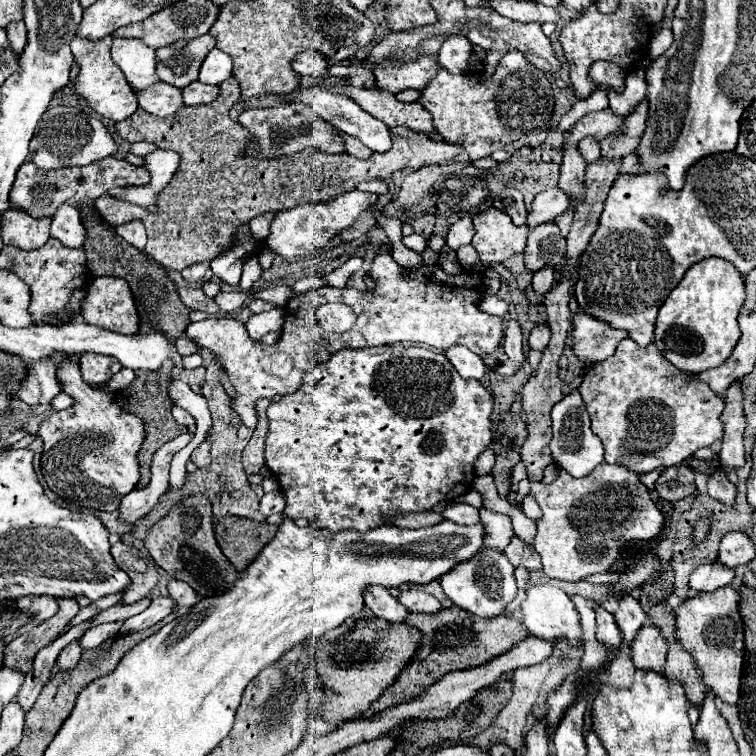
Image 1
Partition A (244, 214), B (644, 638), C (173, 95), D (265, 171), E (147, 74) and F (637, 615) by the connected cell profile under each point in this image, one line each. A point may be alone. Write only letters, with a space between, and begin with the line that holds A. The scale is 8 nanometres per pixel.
A D
B
C
E
F

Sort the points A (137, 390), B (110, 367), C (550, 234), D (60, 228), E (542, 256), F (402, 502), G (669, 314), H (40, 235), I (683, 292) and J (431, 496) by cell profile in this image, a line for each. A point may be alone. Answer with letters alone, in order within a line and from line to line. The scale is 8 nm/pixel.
A
B
C E
D
F J
G I
H

